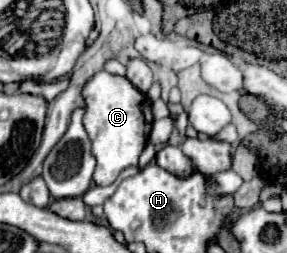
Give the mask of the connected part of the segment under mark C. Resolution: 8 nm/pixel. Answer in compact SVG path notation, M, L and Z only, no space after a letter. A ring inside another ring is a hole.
M98 72L90 82L84 84L84 128L92 140L92 154L96 156L94 182L98 186L112 184L118 174L128 166L138 166L138 156L146 146L152 128L152 110L146 94L136 90L124 76L110 72Z

